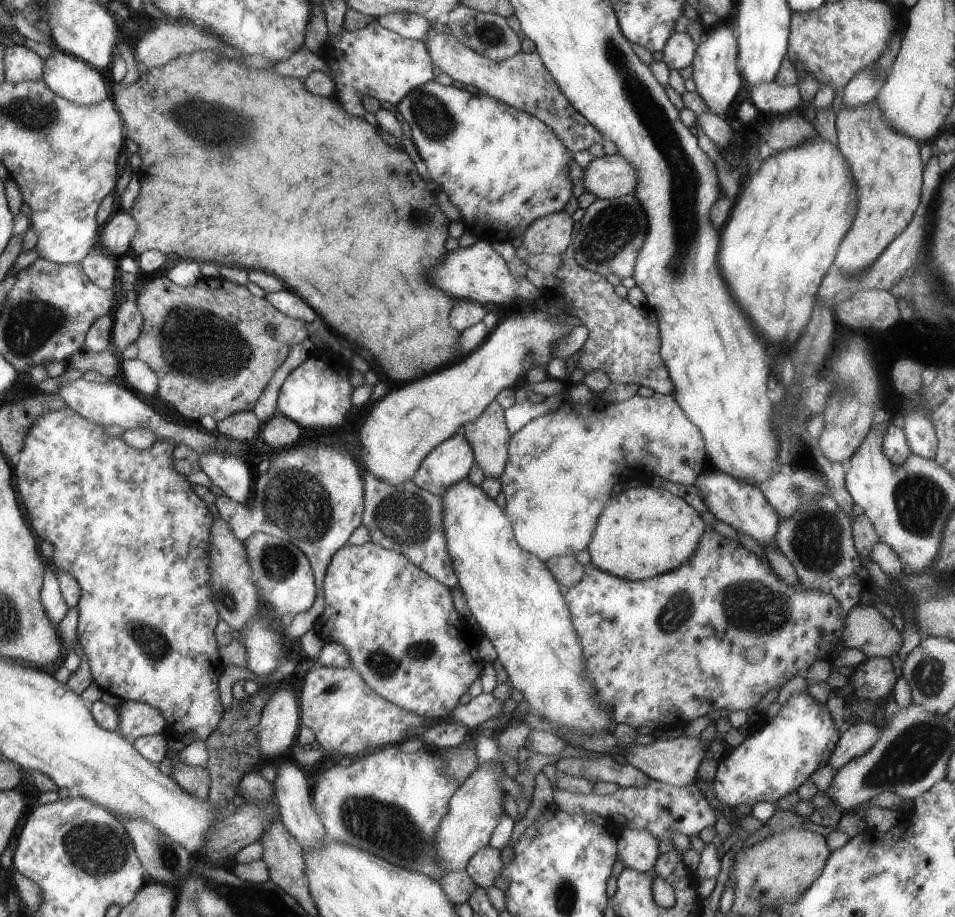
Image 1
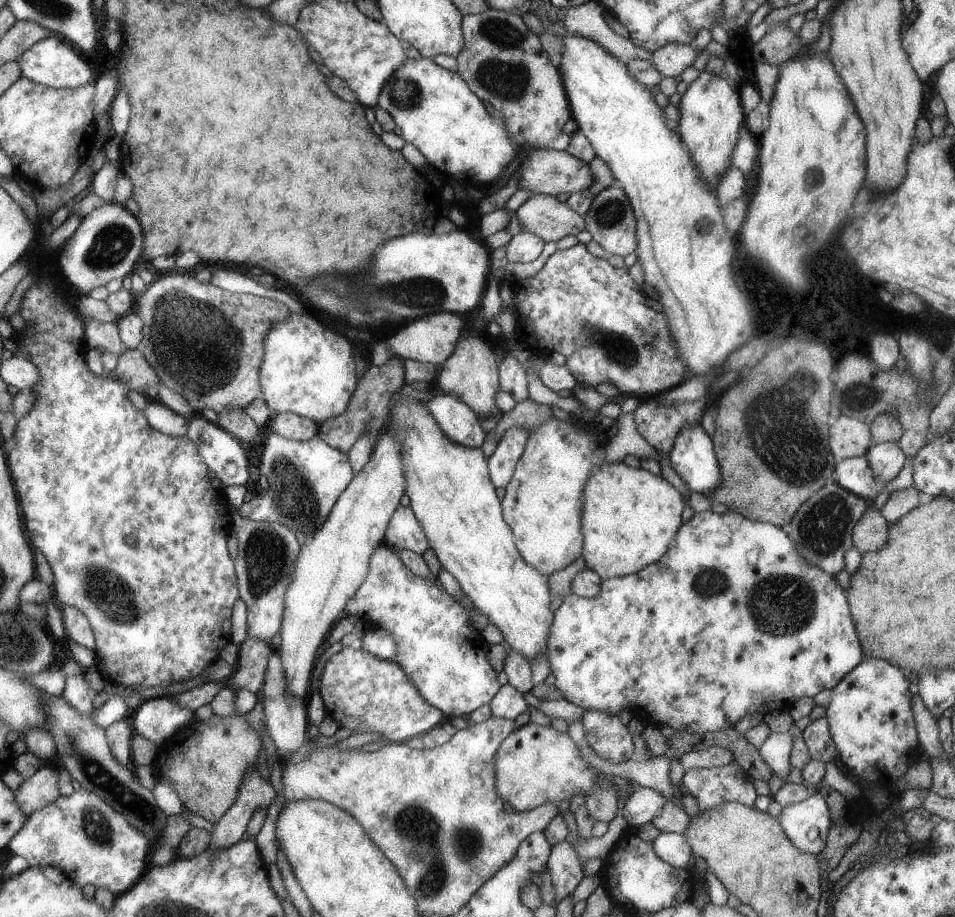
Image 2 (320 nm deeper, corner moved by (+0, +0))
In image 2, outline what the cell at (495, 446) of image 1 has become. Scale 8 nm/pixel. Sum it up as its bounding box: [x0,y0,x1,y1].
[438,330,499,416]

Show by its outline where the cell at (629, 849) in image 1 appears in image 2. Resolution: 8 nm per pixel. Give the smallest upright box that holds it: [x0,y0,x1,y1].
[652,833,693,870]

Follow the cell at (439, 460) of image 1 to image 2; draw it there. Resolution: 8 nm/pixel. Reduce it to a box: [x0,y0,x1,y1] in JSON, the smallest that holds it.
[425,394,486,448]

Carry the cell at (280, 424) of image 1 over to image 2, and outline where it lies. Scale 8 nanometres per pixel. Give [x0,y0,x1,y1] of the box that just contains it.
[268,413,319,441]

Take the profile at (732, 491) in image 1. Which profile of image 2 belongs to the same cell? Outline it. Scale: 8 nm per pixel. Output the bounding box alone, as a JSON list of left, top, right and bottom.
[669,423,723,492]

